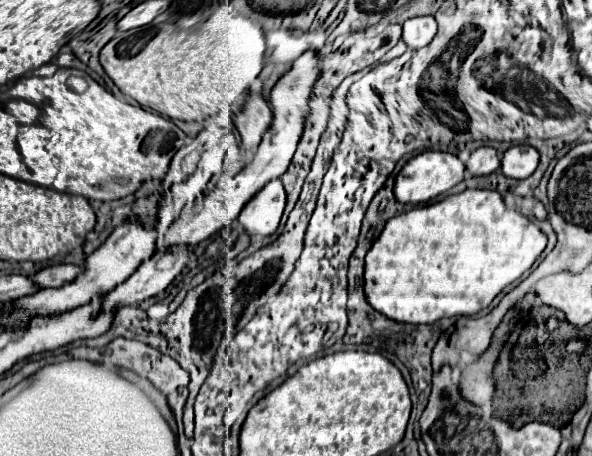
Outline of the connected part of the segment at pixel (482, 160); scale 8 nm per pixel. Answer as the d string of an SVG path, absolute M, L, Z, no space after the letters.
M484 146L484 148L476 148L470 156L470 160L466 162L466 168L470 174L474 176L486 176L486 174L492 174L500 168L500 154L490 148L490 146Z

